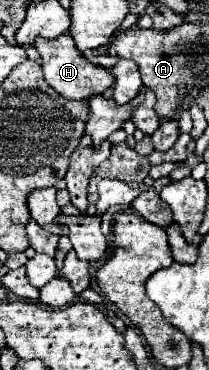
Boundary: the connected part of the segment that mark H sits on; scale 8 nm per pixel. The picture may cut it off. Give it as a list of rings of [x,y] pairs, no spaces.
[[[61,35],[55,41],[47,41],[47,39],[35,39],[35,49],[41,53],[41,67],[45,73],[45,81],[49,83],[49,87],[53,87],[59,95],[67,97],[67,99],[75,99],[75,101],[85,101],[91,95],[101,95],[103,91],[107,91],[115,79],[113,75],[105,69],[105,67],[95,67],[91,65],[75,47],[71,35]]]

